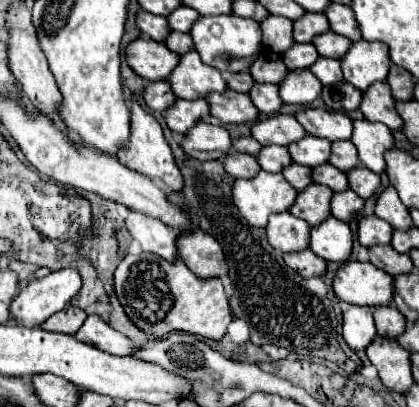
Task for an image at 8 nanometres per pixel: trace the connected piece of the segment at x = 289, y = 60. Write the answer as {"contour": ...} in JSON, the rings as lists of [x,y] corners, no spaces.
{"contour":[[[294,43],[292,49],[282,55],[282,61],[290,71],[294,71],[294,69],[310,69],[310,65],[314,65],[318,57],[320,55],[312,43]]]}

